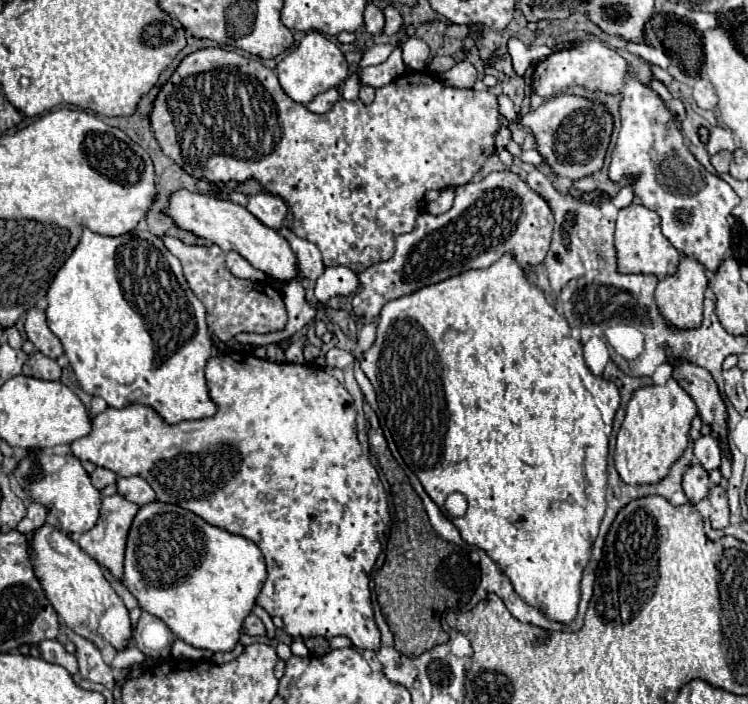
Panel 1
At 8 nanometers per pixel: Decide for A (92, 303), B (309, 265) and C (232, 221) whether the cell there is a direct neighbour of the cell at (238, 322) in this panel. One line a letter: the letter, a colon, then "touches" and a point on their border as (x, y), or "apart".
A: touches (187, 283)
B: apart
C: touches (219, 247)

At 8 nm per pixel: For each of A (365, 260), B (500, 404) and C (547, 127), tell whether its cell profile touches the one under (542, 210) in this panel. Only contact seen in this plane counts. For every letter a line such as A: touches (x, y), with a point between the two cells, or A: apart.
A: touches (394, 245)
B: touches (454, 276)
C: apart

